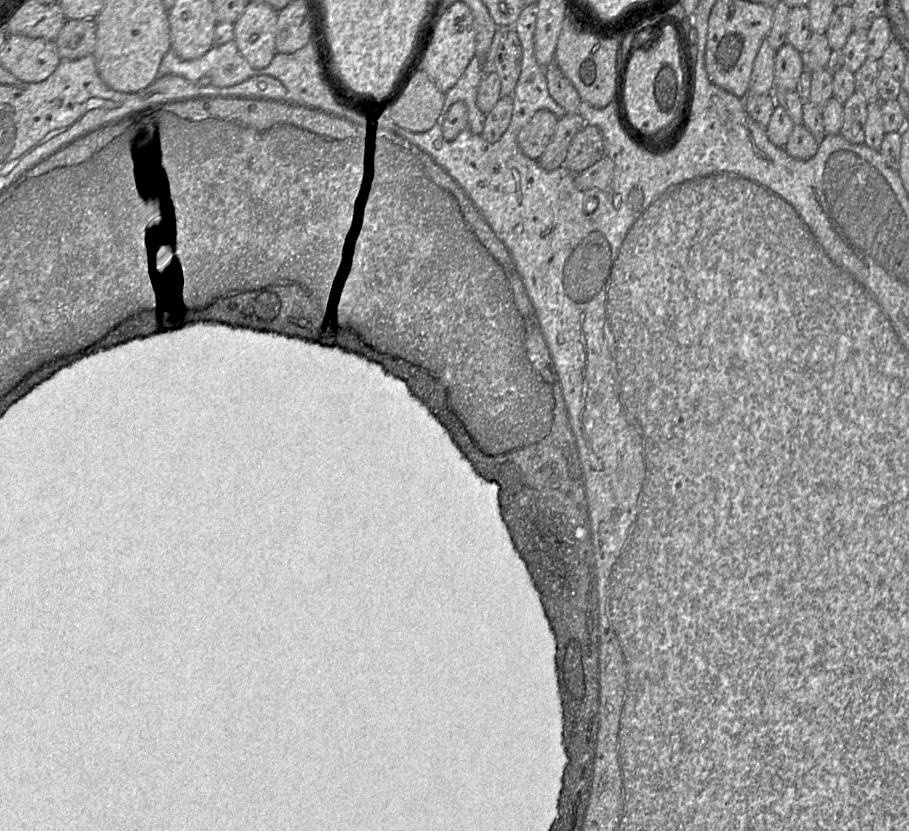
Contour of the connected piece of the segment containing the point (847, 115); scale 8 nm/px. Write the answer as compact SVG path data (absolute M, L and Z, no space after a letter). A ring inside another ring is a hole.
M855 92L844 104L843 125L840 134L854 144L865 143L868 102Z

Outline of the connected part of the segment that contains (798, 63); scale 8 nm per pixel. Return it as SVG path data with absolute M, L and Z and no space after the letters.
M785 43L775 53L773 97L775 91L795 91L803 71L801 53Z

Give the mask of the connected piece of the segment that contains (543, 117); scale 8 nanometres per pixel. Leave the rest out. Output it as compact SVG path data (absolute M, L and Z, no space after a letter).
M541 109L519 130L517 143L522 153L538 160L554 134L558 118L549 110Z

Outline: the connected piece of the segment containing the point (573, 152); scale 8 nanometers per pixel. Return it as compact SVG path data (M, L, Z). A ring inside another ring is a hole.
M585 124L572 138L563 167L579 174L604 156L602 131L597 126Z

